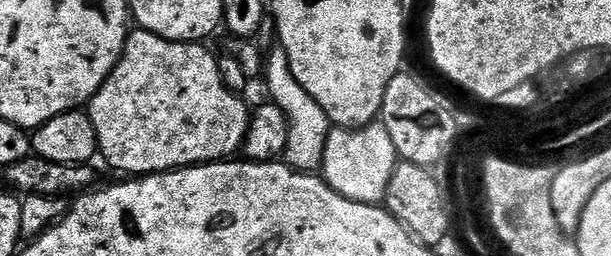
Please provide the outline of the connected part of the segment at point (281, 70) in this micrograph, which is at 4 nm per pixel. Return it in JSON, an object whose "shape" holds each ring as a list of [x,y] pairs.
{"shape":[[[278,43],[273,44],[271,51],[267,52],[265,60],[264,80],[270,95],[269,100],[279,107],[286,115],[288,123],[287,149],[284,152],[285,164],[291,166],[297,172],[315,172],[322,166],[323,155],[327,139],[332,130],[332,124],[318,103],[311,99],[310,93],[306,91],[293,72],[290,71],[289,59],[286,51]]]}

